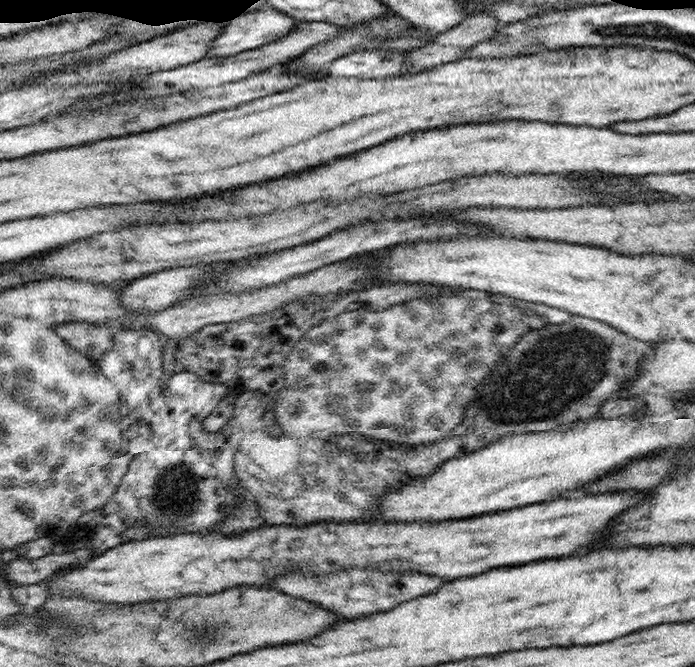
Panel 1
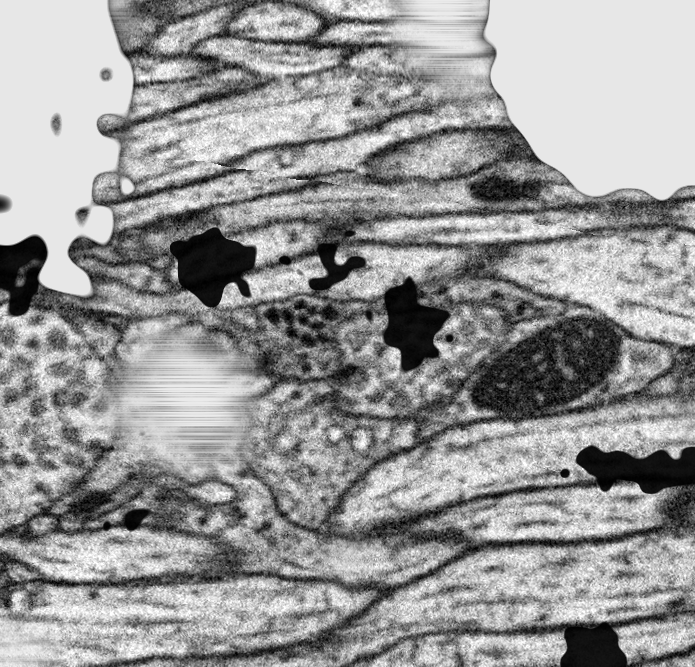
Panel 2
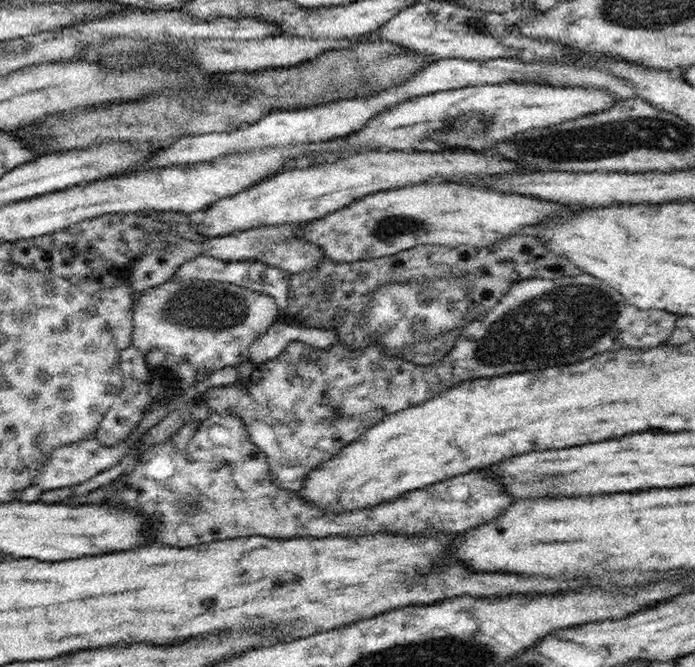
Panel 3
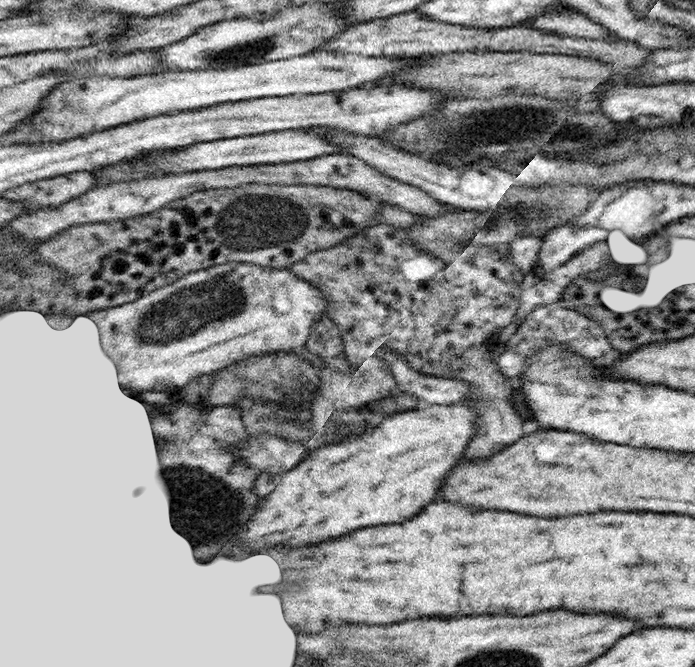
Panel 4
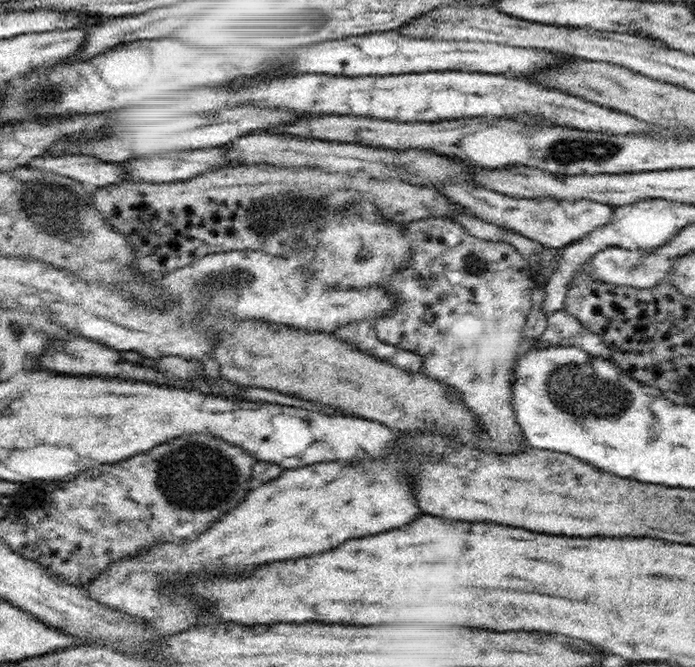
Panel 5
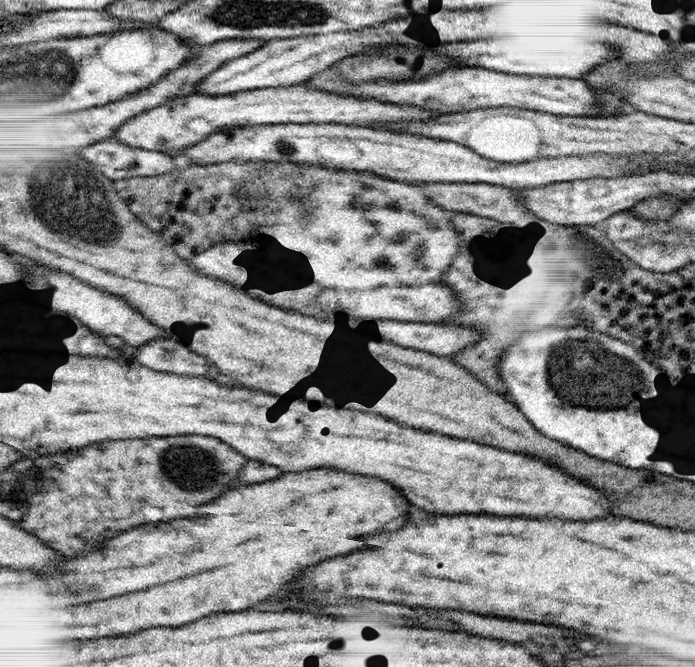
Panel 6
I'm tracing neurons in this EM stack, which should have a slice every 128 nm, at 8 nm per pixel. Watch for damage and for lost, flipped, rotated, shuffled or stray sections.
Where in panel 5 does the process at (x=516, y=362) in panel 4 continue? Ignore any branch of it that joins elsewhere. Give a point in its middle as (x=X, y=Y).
(x=563, y=329)

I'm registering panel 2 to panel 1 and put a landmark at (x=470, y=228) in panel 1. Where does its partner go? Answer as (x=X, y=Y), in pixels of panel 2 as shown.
(x=491, y=228)

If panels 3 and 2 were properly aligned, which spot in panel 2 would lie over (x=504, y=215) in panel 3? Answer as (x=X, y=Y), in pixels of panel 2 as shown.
(x=502, y=259)

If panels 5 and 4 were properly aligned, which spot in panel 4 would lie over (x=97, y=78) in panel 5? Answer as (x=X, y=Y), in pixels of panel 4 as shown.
(x=44, y=119)

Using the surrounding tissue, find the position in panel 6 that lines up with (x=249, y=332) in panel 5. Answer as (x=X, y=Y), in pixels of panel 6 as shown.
(x=251, y=324)

